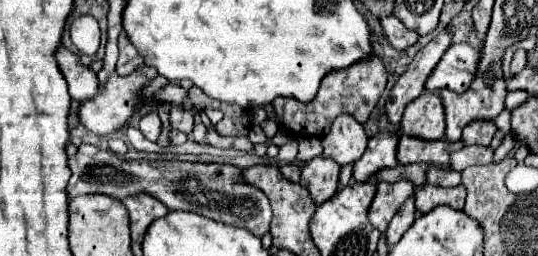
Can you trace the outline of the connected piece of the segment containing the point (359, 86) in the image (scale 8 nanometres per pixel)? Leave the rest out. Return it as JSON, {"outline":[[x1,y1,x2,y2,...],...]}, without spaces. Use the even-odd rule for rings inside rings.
{"outline":[[371,56,363,62,355,62,355,66,347,66,343,70,331,70,331,74,323,78,317,96,311,102,301,104,295,98,275,98,273,106,277,116,281,118,281,124,285,122,285,128,293,136,325,136,329,134,331,124,339,114,347,112,355,116,359,122,365,122,373,112,375,104,379,102,385,84,387,84,387,70,377,56]]}

